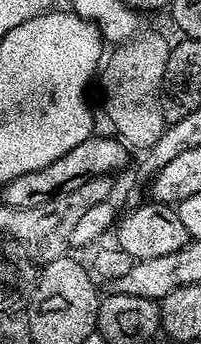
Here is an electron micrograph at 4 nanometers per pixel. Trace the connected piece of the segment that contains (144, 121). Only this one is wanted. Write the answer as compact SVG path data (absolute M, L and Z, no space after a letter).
M145 33L139 34L137 37L130 40L129 43L124 43L113 48L114 51L109 52L108 58L105 60L104 66L100 71L100 79L102 75L102 99L106 102L106 115L110 118L110 123L115 127L117 138L121 139L123 143L126 144L127 148L134 149L134 147L139 147L139 152L144 153L152 145L156 145L156 141L160 141L160 137L165 133L168 126L168 120L166 117L166 112L164 110L164 80L166 78L166 66L168 65L168 57L170 56L171 44L169 42L165 43L158 35L145 35Z

